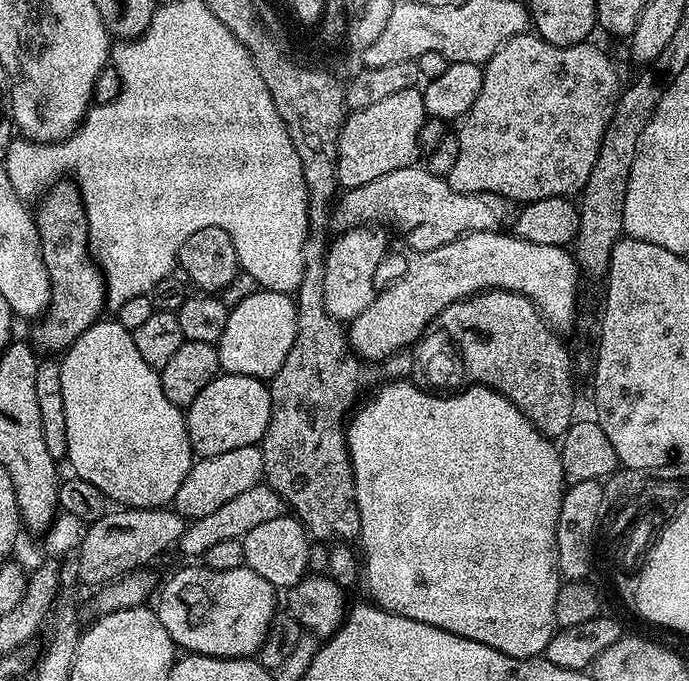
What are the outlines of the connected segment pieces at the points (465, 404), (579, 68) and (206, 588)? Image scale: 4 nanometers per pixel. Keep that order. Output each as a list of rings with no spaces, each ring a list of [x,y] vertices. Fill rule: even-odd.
[[[405,380],[382,385],[364,405],[361,403],[351,413],[346,424],[348,456],[352,459],[356,505],[360,515],[358,544],[364,547],[362,572],[363,575],[364,572],[368,575],[368,588],[373,596],[371,599],[379,607],[387,608],[397,616],[426,622],[426,626],[438,626],[438,630],[446,630],[450,634],[458,634],[474,642],[482,642],[502,654],[527,660],[543,657],[552,633],[558,628],[556,599],[562,583],[556,557],[558,510],[562,506],[566,487],[560,449],[532,425],[526,414],[522,414],[522,410],[514,406],[514,402],[510,402],[493,388],[468,386],[455,394],[433,394]]]
[[[525,34],[510,38],[500,47],[487,64],[483,65],[484,77],[482,78],[482,91],[478,99],[463,117],[458,129],[460,145],[458,146],[458,162],[454,162],[454,170],[447,176],[448,184],[459,192],[493,192],[504,196],[510,202],[527,202],[541,200],[551,196],[575,197],[586,186],[586,178],[590,178],[590,170],[594,170],[594,162],[598,158],[598,146],[602,142],[602,134],[606,134],[606,126],[610,126],[610,114],[614,114],[614,106],[622,91],[620,76],[612,65],[612,60],[600,48],[595,48],[592,42],[571,44],[570,46],[554,46],[535,34]]]
[[[197,566],[176,572],[165,582],[160,592],[160,605],[155,605],[154,611],[162,626],[166,626],[166,634],[170,634],[173,644],[185,653],[218,658],[252,658],[259,653],[270,630],[270,622],[278,611],[276,596],[278,590],[275,586],[247,566],[234,570],[210,570]]]

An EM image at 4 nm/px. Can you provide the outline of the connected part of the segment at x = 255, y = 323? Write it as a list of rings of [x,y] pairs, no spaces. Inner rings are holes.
[[[257,289],[229,309],[226,329],[217,344],[221,371],[227,375],[271,378],[282,364],[297,332],[297,303],[289,293]]]

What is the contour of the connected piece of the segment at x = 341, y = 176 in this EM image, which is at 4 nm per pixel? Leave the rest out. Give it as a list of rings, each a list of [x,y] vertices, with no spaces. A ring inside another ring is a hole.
[[[419,87],[401,90],[400,93],[381,100],[374,106],[366,106],[366,110],[349,111],[337,144],[337,185],[344,190],[366,186],[366,182],[374,182],[374,178],[382,178],[382,174],[390,174],[390,170],[409,167],[415,161],[412,159],[420,152],[418,130],[422,130],[425,118],[424,94]]]

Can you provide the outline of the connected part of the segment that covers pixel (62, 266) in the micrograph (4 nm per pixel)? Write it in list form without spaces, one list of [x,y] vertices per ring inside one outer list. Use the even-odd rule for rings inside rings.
[[[75,183],[53,184],[43,193],[40,202],[34,208],[34,219],[40,235],[40,253],[52,283],[52,301],[48,303],[47,312],[39,317],[34,344],[37,349],[45,348],[48,351],[45,353],[60,354],[101,319],[100,311],[106,308],[106,281],[88,250],[88,223],[84,217],[80,189]]]

